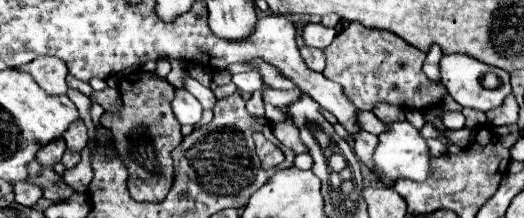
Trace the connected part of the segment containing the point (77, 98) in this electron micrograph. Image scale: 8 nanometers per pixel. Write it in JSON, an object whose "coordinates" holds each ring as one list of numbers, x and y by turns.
{"coordinates":[[69,90,69,92,67,92,67,96,69,96,69,98,71,98,71,102,77,106,77,110,79,110,79,114,81,114,81,118,83,118,83,120,85,120,85,124,87,124,87,130,95,128,95,126,93,126,93,122,91,122,91,114,89,114,89,104,91,104,89,96,81,94,79,90]]}

